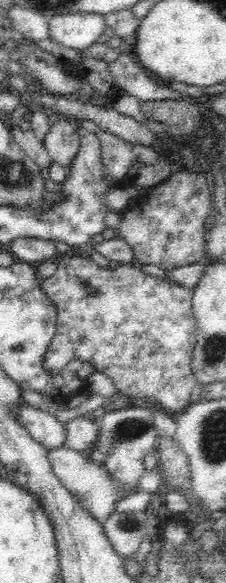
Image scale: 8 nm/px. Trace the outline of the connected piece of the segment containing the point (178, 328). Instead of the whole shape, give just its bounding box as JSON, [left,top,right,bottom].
[40,256,198,412]

